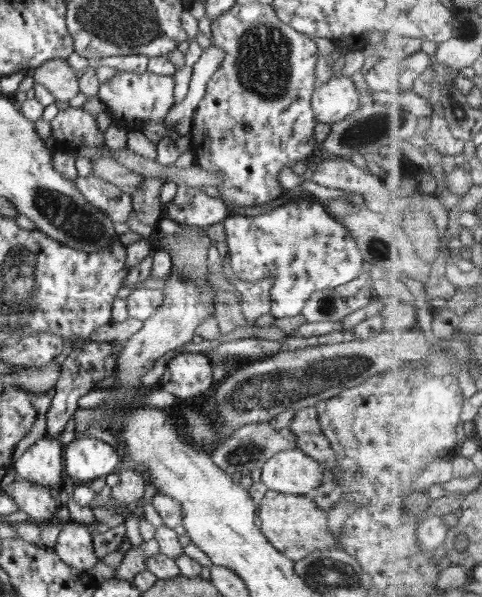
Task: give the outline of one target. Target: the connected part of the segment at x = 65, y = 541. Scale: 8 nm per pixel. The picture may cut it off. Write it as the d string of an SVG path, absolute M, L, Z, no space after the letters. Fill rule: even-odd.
M73 521L62 523L61 532L55 542L55 553L65 564L77 570L89 571L99 562L93 549L92 531L85 524Z

